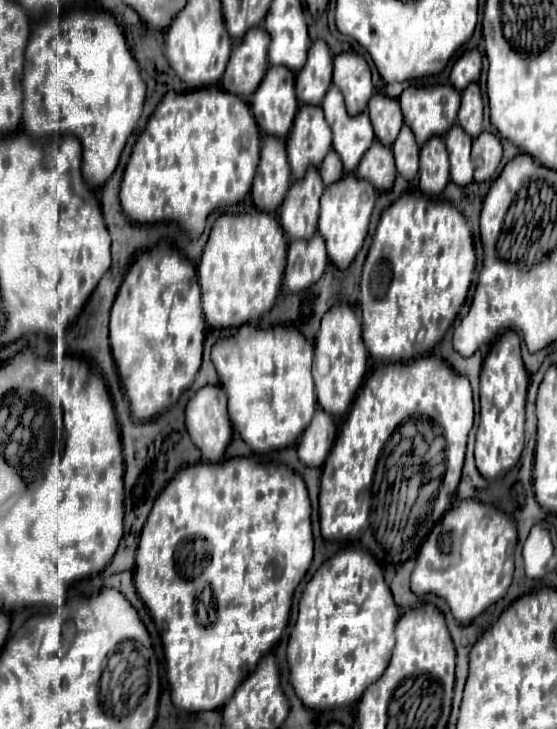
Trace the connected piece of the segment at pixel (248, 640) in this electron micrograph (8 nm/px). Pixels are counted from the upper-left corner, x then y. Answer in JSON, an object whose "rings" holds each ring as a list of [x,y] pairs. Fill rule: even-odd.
{"rings":[[[233,457],[223,463],[205,463],[199,461],[195,465],[183,467],[171,481],[169,485],[161,491],[161,497],[153,503],[153,509],[147,517],[145,529],[141,533],[139,549],[137,549],[137,563],[135,563],[135,587],[139,597],[145,601],[149,607],[153,621],[157,629],[161,631],[163,647],[165,647],[165,661],[167,661],[167,679],[171,685],[171,701],[175,707],[185,709],[185,711],[211,711],[211,709],[221,709],[229,697],[233,697],[235,689],[239,683],[257,667],[259,659],[277,645],[281,639],[289,611],[291,611],[291,597],[303,575],[307,573],[309,565],[313,561],[313,533],[311,533],[311,503],[307,495],[305,481],[299,473],[289,469],[287,465],[273,465],[273,463],[257,463],[251,457]],[[205,587],[209,587],[213,593],[213,603],[215,603],[215,621],[213,615],[205,615]]]}

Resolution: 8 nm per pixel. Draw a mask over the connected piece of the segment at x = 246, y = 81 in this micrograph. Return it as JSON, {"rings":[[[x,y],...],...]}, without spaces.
{"rings":[[[263,27],[249,29],[241,41],[233,43],[221,87],[233,95],[249,97],[265,75],[269,43],[271,35]]]}

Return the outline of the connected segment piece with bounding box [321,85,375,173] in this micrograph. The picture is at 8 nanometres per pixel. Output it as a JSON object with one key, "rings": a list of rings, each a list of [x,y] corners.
{"rings":[[[335,85],[329,87],[321,103],[321,109],[333,131],[333,149],[341,157],[343,169],[349,169],[349,173],[355,173],[363,153],[375,141],[375,131],[373,131],[369,113],[363,111],[357,115],[349,115],[349,111],[345,109],[341,91]]]}

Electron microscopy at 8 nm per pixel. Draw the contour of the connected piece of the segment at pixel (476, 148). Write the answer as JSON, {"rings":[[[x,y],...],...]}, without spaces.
{"rings":[[[483,131],[477,139],[473,139],[473,151],[471,159],[475,161],[475,175],[473,179],[477,183],[491,181],[491,177],[497,173],[497,167],[501,163],[501,143],[493,133]]]}

